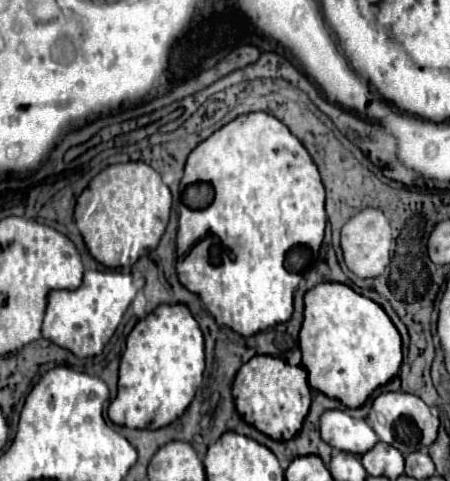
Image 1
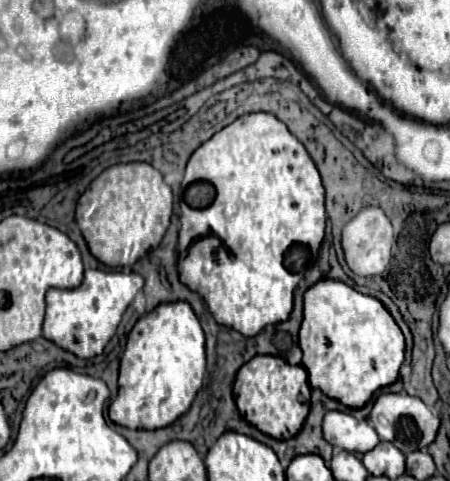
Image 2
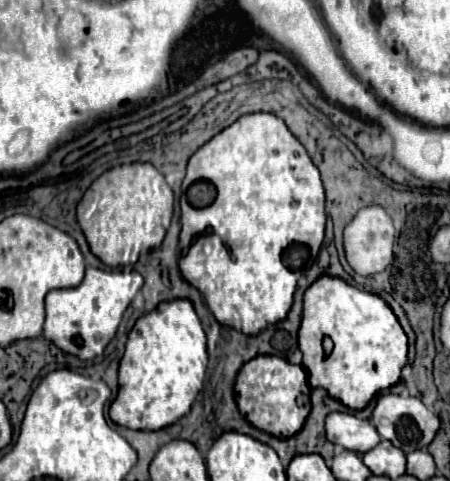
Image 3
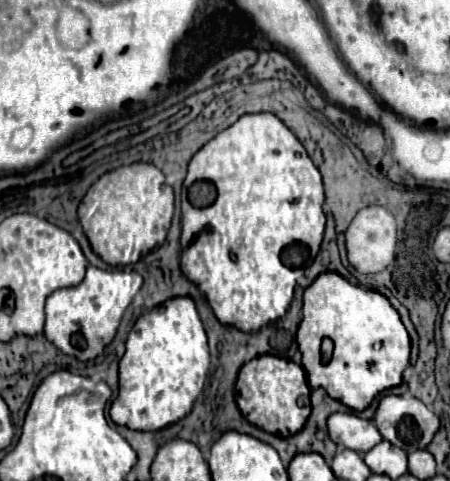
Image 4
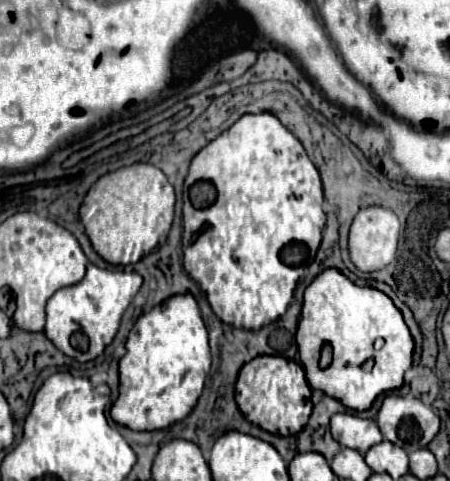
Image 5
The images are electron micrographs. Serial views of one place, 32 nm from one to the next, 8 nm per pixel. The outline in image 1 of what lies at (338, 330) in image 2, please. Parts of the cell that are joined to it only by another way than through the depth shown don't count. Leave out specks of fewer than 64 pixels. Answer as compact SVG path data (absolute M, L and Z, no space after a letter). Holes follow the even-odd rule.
M340 282L316 284L306 292L304 306L300 350L308 384L348 408L360 408L378 386L398 374L402 364L400 332L380 304Z

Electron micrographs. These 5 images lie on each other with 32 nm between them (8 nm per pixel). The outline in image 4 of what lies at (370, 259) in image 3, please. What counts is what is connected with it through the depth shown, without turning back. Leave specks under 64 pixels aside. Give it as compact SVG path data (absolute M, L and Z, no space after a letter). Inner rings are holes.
M382 206L362 208L354 216L352 224L346 230L346 248L348 248L348 260L358 272L372 274L372 272L384 270L394 260L394 250L396 250L396 218L394 218L394 214Z

